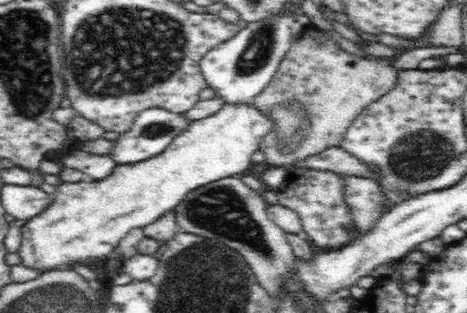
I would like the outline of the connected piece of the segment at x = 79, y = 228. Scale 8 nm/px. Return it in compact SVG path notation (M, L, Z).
M246 102L225 103L215 114L193 121L187 132L175 137L165 152L153 158L133 164L117 164L104 179L57 185L52 203L41 214L27 219L20 227L21 244L17 253L22 260L21 265L35 270L73 267L76 263L111 255L113 250L118 250L119 242L129 230L142 229L161 218L161 215L174 210L192 190L222 178L241 176L245 170L249 170L251 156L257 152L263 138L275 129L275 123L269 114L259 112L255 106Z

